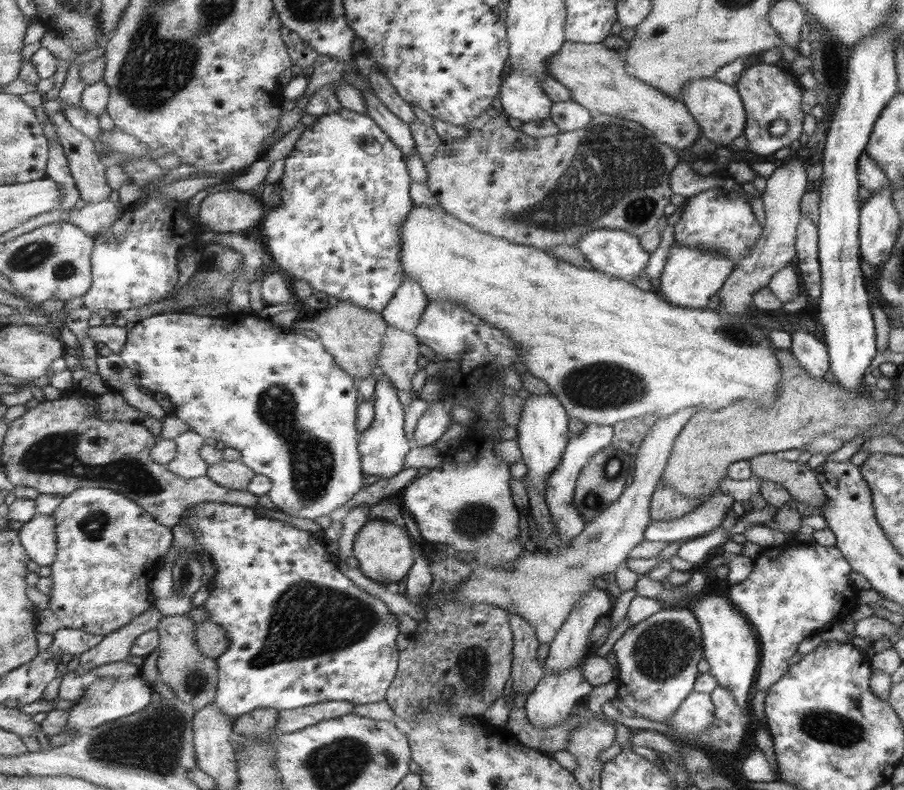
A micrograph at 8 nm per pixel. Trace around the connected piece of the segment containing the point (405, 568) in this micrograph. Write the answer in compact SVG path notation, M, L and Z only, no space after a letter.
M383 520L367 523L355 539L354 557L358 559L363 572L374 581L393 584L404 582L415 558L413 558L413 540L405 527Z

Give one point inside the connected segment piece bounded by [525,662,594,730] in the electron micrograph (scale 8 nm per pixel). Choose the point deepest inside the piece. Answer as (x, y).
(553, 702)

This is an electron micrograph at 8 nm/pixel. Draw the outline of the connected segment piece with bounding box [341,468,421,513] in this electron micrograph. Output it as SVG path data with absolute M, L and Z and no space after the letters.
M404 468L399 474L391 478L381 479L372 485L365 486L351 503L347 503L345 507L341 508L350 513L357 510L359 506L375 506L385 498L401 495L405 488L420 477L418 468Z

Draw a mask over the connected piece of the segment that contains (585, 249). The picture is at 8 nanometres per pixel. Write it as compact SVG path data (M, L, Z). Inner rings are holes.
M600 228L592 230L580 240L577 247L583 252L586 261L593 263L597 271L609 273L613 276L631 282L638 278L638 274L642 272L642 268L646 265L650 254L643 252L637 236L627 234L618 228Z

